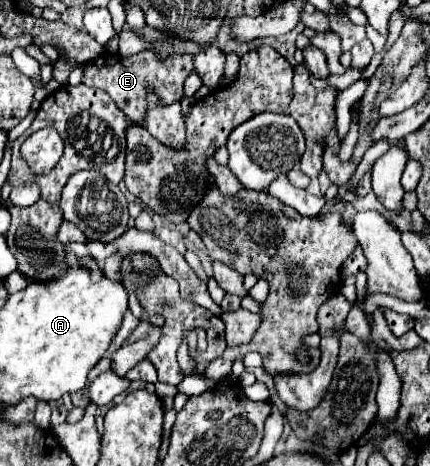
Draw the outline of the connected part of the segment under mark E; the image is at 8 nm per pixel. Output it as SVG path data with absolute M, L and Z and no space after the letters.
M104 51L102 55L98 55L98 59L94 59L94 63L86 63L86 65L78 65L82 67L84 75L82 81L86 85L92 87L102 87L118 105L118 109L130 119L130 123L134 125L146 125L146 95L148 89L154 89L154 93L160 97L162 103L174 103L182 99L182 87L186 77L192 71L192 55L184 53L184 55L174 55L172 59L160 61L154 53L144 51L132 57L122 57L120 53L110 53Z

